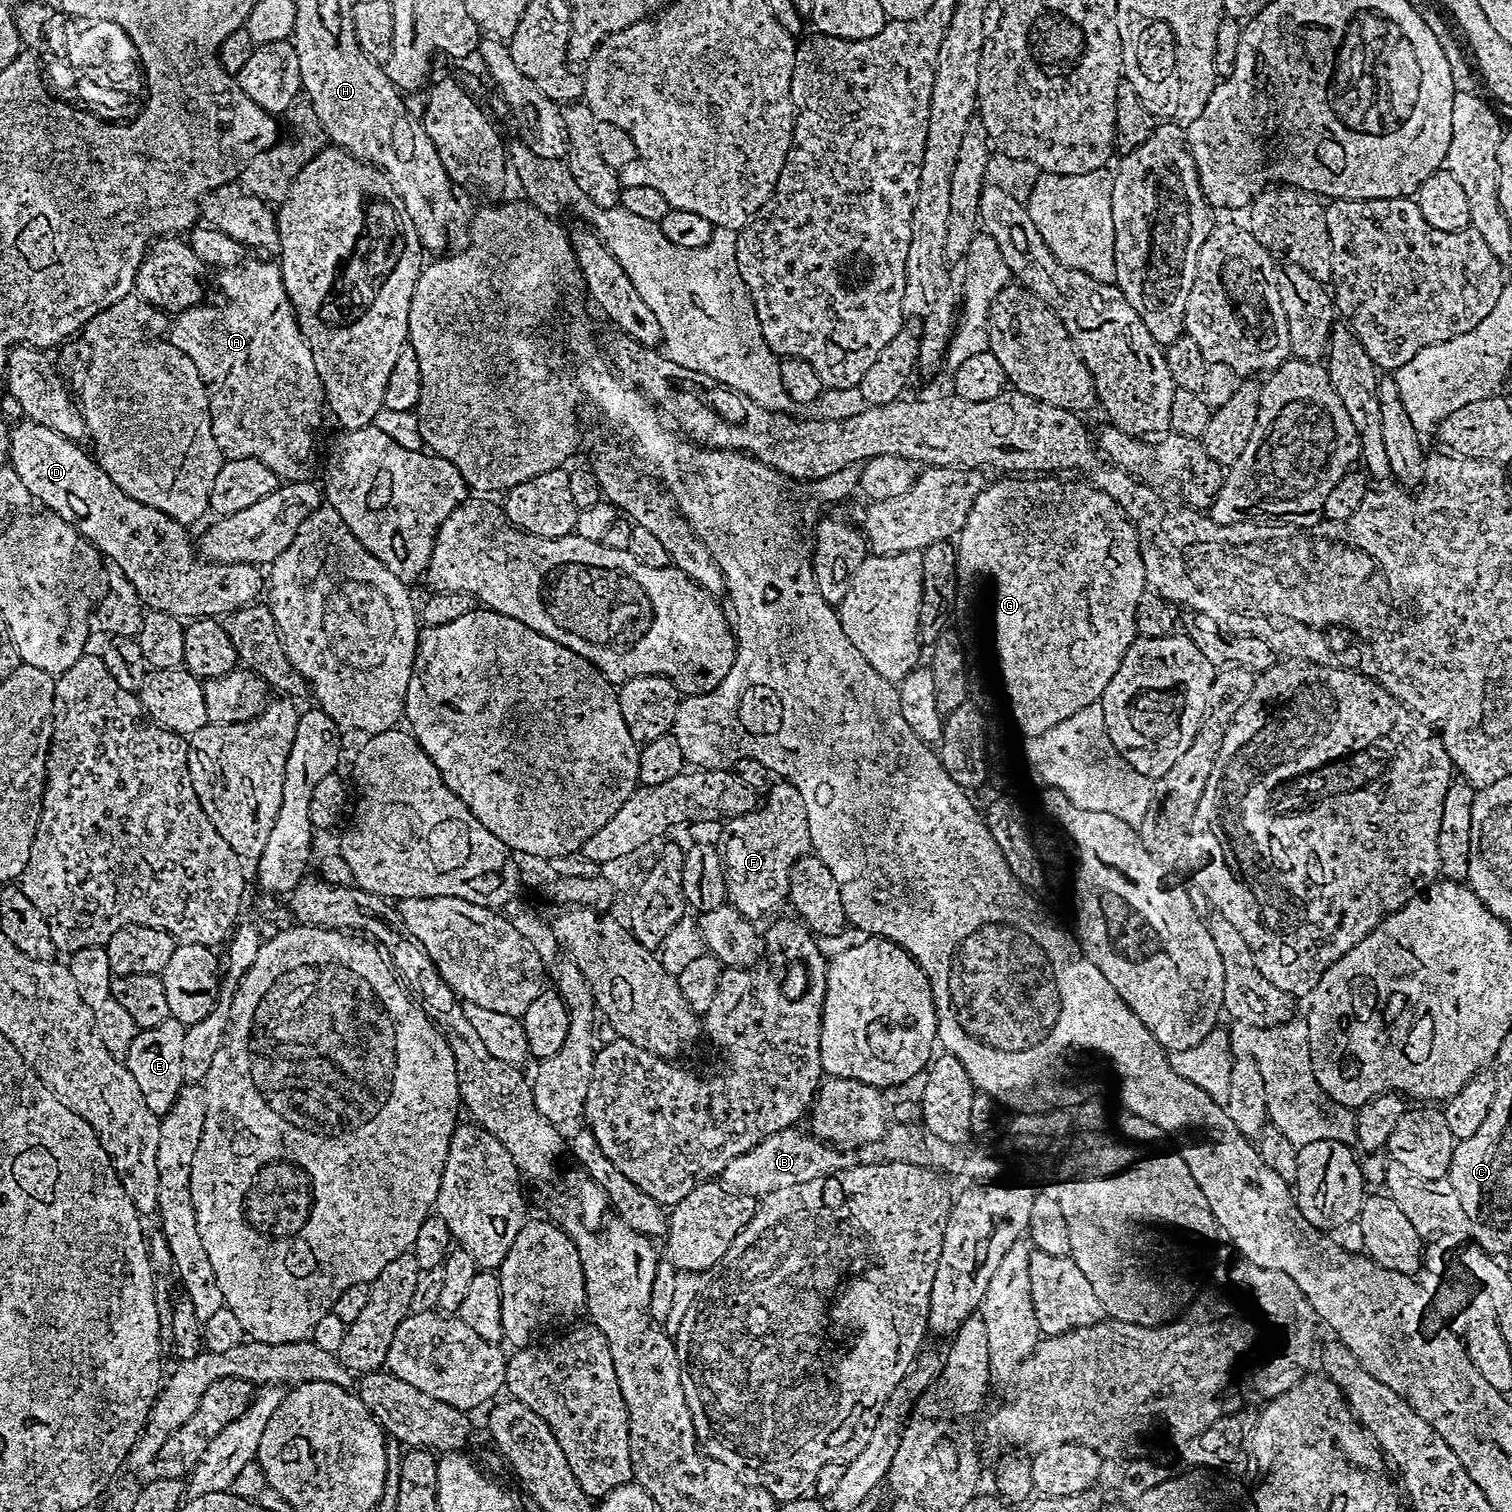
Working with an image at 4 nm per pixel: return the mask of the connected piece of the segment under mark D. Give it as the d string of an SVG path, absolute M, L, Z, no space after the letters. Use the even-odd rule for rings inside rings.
M24 420L23 422L15 425L11 429L11 436L9 438L9 456L7 463L18 473L20 480L26 486L26 490L30 490L33 501L41 509L47 510L55 514L62 522L69 524L74 531L76 531L79 536L84 537L97 552L100 553L101 557L105 561L108 560L117 568L121 573L119 574L123 579L130 582L130 586L134 586L134 590L137 595L140 596L140 603L144 605L145 609L154 612L164 612L167 616L174 616L177 618L227 618L232 615L233 612L237 612L239 608L247 608L248 605L257 603L259 594L261 595L262 589L265 587L266 580L262 575L260 577L261 569L255 564L214 564L211 563L198 555L197 545L194 540L188 537L189 529L183 524L179 524L176 520L170 519L168 516L159 512L156 508L150 508L138 502L134 498L130 498L126 493L124 493L115 482L111 480L107 474L100 469L99 463L94 462L91 455L88 456L86 453L80 449L81 445L72 440L65 439L64 436L58 434L47 428L34 422L33 420Z

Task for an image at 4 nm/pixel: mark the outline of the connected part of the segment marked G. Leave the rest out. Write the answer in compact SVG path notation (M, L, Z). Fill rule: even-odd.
M1000 478L997 484L989 483L983 491L980 492L978 498L974 500L974 506L970 508L970 514L966 518L966 526L962 526L960 535L955 541L956 546L956 565L958 566L958 594L956 595L955 611L964 615L964 632L963 635L968 635L967 643L970 645L971 655L974 657L974 668L984 675L984 692L992 700L997 700L998 703L1004 704L1008 700L1008 712L1012 715L1012 720L1018 727L1024 731L1025 737L1037 736L1046 730L1050 730L1054 726L1058 726L1060 722L1066 718L1070 718L1074 714L1078 714L1080 710L1097 703L1100 696L1106 690L1106 686L1110 686L1110 680L1114 678L1114 674L1118 670L1124 655L1126 654L1132 641L1137 639L1138 633L1136 630L1136 615L1138 614L1139 603L1142 602L1146 591L1144 583L1144 567L1142 566L1142 554L1140 553L1140 540L1136 536L1136 527L1132 521L1128 519L1125 512L1118 506L1118 502L1114 502L1114 498L1110 498L1110 494L1106 494L1102 489L1088 484L1059 484L1059 479L1056 478Z

